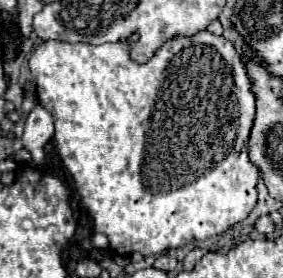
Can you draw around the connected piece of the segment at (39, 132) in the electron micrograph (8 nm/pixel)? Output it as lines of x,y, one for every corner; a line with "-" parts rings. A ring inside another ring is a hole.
36,105
26,119
22,135
22,145
32,153
30,167
34,169
44,167
44,145
50,141
52,135
54,135
52,115
42,105

